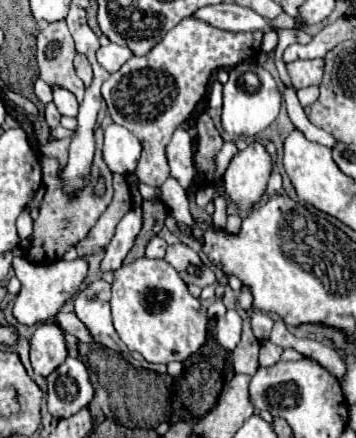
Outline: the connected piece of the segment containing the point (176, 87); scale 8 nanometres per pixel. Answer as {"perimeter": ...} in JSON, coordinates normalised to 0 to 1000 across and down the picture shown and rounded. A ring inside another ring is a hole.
{"perimeter":[[[528,37],[404,132],[371,128],[371,137],[360,137],[331,164],[309,169],[287,192],[287,219],[298,219],[315,274],[360,292],[399,324],[399,361],[382,384],[393,416],[421,425],[461,420],[478,402],[461,338],[483,315],[483,301],[534,269],[539,251],[579,215],[601,160],[657,155],[669,142],[708,137],[730,119],[730,96],[736,73],[640,73]]]}

